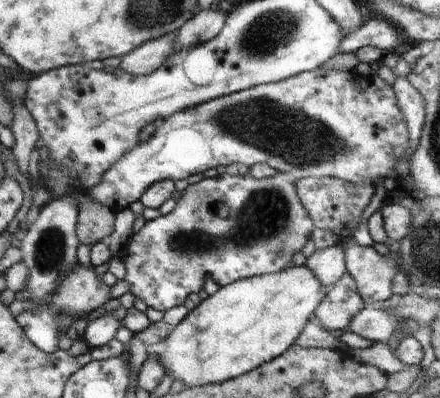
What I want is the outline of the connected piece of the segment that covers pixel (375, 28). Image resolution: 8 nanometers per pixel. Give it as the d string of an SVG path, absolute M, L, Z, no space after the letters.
M373 16L359 29L347 32L340 52L356 52L364 46L376 46L391 51L408 42L404 34L396 31L396 28L397 26L387 19Z

